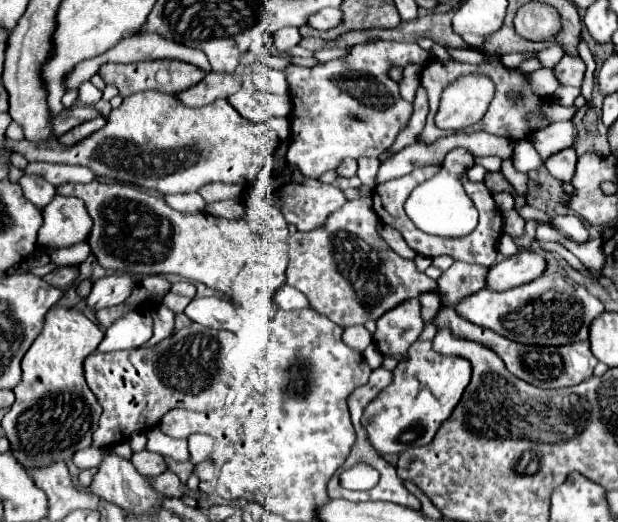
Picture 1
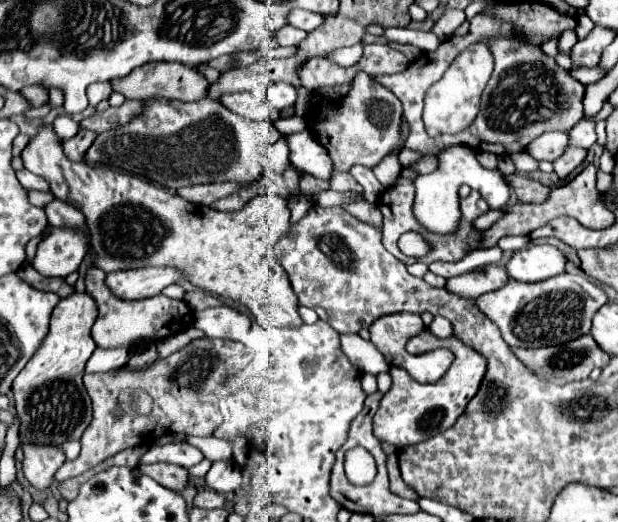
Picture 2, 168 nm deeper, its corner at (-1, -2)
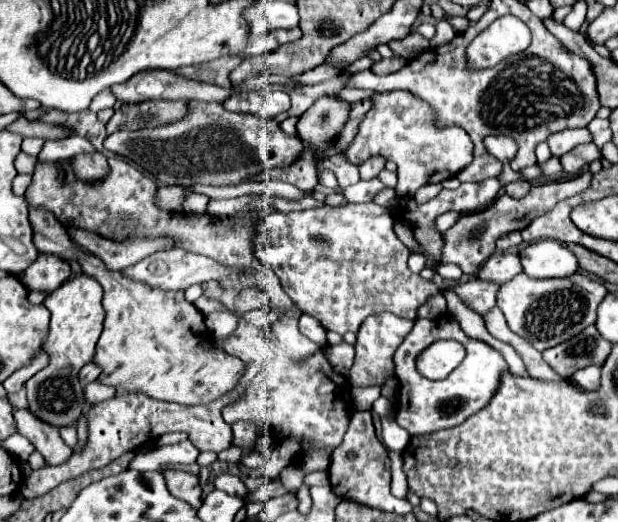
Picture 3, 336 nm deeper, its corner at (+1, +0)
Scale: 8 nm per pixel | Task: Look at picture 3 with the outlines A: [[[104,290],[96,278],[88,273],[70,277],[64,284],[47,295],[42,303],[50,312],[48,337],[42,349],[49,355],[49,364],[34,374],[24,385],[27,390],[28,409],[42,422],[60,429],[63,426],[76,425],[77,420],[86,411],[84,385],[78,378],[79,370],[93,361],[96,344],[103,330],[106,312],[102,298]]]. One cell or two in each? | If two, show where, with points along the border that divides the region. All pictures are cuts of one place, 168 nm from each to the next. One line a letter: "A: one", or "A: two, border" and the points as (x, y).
A: one

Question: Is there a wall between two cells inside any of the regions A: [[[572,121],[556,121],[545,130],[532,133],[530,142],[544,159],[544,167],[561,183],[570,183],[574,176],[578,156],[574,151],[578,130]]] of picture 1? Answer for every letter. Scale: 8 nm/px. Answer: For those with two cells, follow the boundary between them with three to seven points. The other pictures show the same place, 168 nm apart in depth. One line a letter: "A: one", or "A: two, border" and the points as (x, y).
A: two, border (572, 147), (555, 151), (544, 160)

